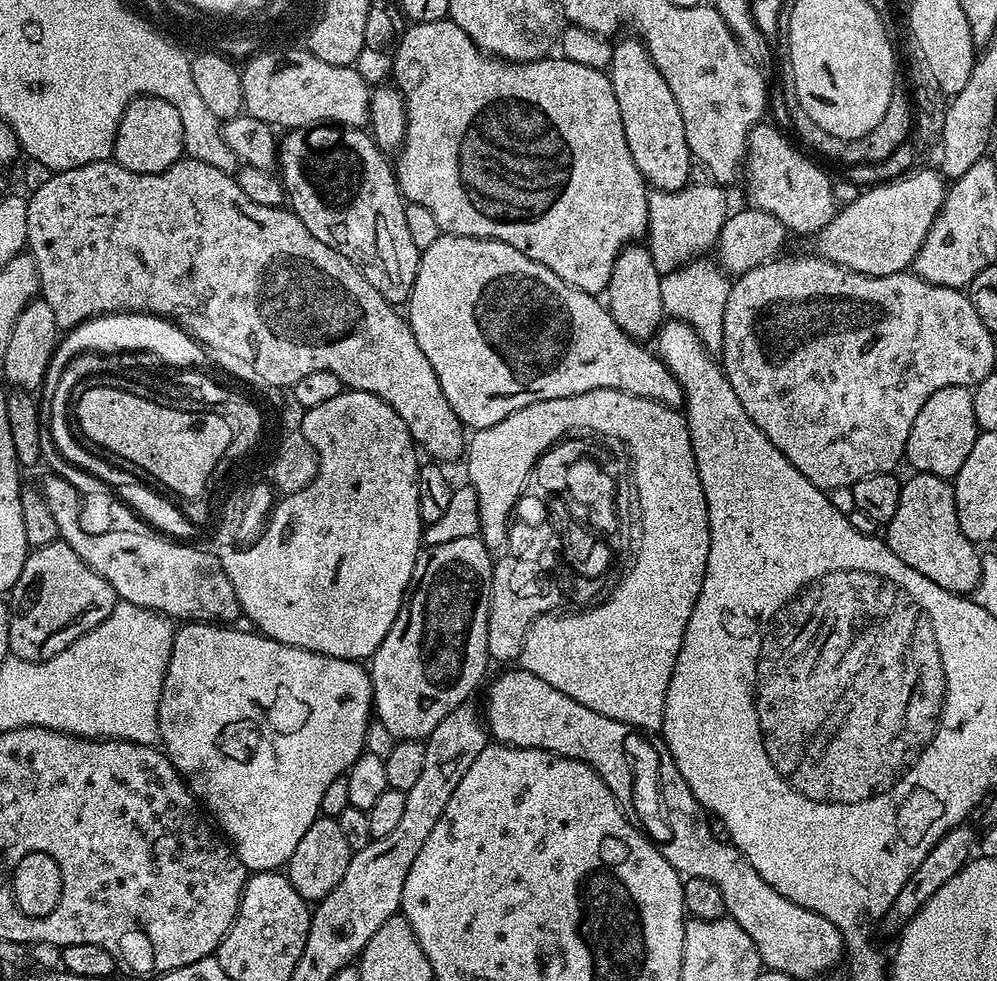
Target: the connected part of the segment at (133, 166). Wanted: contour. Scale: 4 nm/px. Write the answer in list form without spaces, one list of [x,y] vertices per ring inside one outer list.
[[[137,96],[120,115],[112,156],[117,164],[142,174],[166,170],[185,155],[186,145],[182,130],[182,112],[179,107],[157,96]]]

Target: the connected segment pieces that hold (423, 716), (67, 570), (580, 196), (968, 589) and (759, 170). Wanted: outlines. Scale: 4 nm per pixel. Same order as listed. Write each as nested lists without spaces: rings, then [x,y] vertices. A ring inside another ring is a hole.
[[[479,535],[433,544],[416,560],[404,605],[398,610],[386,638],[382,638],[382,646],[378,646],[370,658],[374,716],[396,740],[427,740],[434,726],[459,704],[465,703],[468,695],[479,686],[490,665],[486,626],[493,563],[493,553]]]
[[[55,540],[41,548],[33,548],[28,553],[26,562],[22,566],[22,574],[18,574],[18,582],[12,588],[6,603],[10,609],[8,613],[8,650],[9,653],[30,662],[42,662],[54,658],[66,646],[70,646],[82,634],[94,630],[114,610],[118,602],[116,591],[106,582],[106,578],[99,576],[65,540]]]
[[[450,18],[438,22],[413,23],[408,27],[412,28],[406,29],[405,32],[403,29],[399,33],[398,43],[395,45],[396,57],[392,60],[393,78],[391,77],[395,87],[404,95],[404,147],[394,160],[400,195],[409,204],[426,206],[426,210],[430,210],[430,214],[434,214],[434,219],[438,221],[441,233],[450,236],[477,236],[483,240],[501,240],[514,246],[514,250],[522,250],[526,258],[534,258],[534,262],[554,270],[554,274],[558,274],[562,282],[583,292],[603,293],[610,282],[610,274],[620,251],[628,244],[639,241],[647,233],[650,191],[627,146],[622,116],[615,100],[611,79],[601,69],[582,66],[578,62],[563,58],[513,62],[501,60],[499,56],[490,56],[480,51],[480,47],[468,37],[466,30],[462,30]]]
[[[916,472],[909,480],[905,479],[900,485],[900,497],[898,498],[898,510],[894,510],[894,518],[886,526],[886,543],[889,550],[898,554],[910,570],[918,570],[930,582],[942,586],[942,590],[957,594],[975,593],[980,581],[981,553],[976,553],[977,545],[962,534],[958,526],[958,514],[956,513],[956,489],[945,477]]]
[[[780,132],[772,136],[772,156],[752,154],[747,157],[746,180],[747,176],[747,203],[776,215],[789,233],[810,236],[820,232],[836,217],[838,203],[831,178],[810,157],[803,156]]]

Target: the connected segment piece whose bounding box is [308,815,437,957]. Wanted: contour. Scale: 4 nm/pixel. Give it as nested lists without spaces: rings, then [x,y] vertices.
[[[401,815],[401,820],[398,822],[398,825],[394,826],[394,830],[390,830],[389,834],[387,834],[386,838],[370,840],[368,844],[362,848],[362,850],[353,853],[353,856],[350,862],[347,864],[346,873],[342,876],[342,882],[338,884],[330,892],[330,894],[326,895],[321,899],[313,909],[311,916],[309,917],[309,932],[348,932],[348,952],[353,952],[357,957],[364,948],[366,942],[373,937],[375,930],[378,930],[379,926],[382,926],[382,922],[386,920],[386,918],[395,915],[400,909],[400,900],[401,900],[401,892],[402,886],[404,885],[404,878],[406,874],[409,872],[410,866],[414,862],[414,858],[418,856],[418,851],[421,850],[423,842],[426,842],[426,838],[430,836],[430,831],[437,824],[434,820],[432,820],[432,816],[424,816],[424,820],[420,820],[420,824],[408,824],[408,820],[404,820],[404,815]]]

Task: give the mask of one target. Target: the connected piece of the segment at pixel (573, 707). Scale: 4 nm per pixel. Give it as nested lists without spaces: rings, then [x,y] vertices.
[[[516,666],[513,672],[504,672],[488,688],[488,716],[486,712],[486,728],[493,741],[510,744],[513,748],[538,748],[545,752],[553,752],[557,756],[570,757],[572,760],[588,764],[606,783],[607,789],[614,795],[615,802],[623,810],[624,815],[633,817],[634,810],[634,775],[630,770],[630,760],[625,752],[626,732],[628,725],[616,719],[606,718],[582,706],[580,702],[569,698],[562,691],[556,690],[548,682],[543,682],[534,674]]]

